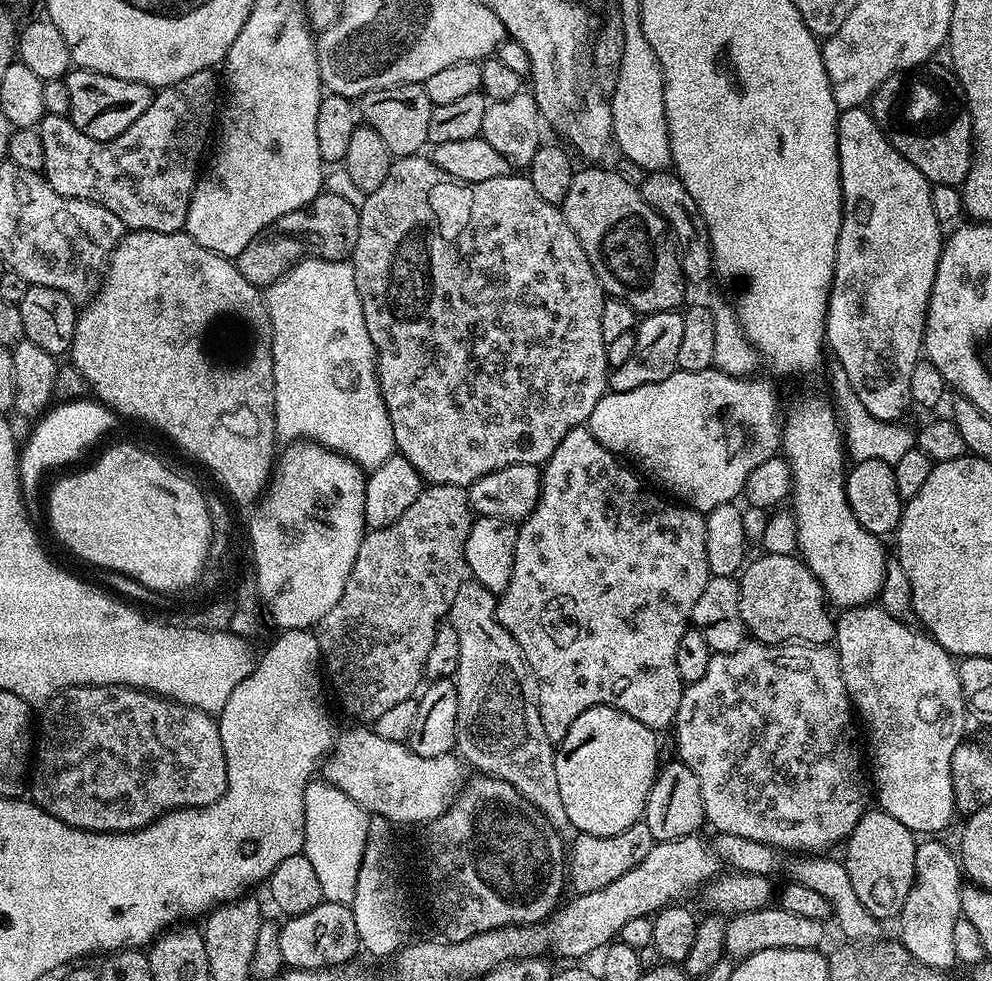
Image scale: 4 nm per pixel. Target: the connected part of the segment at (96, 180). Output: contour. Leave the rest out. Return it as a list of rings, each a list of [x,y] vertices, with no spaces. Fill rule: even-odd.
[[[211,69],[199,71],[198,74],[190,74],[190,78],[182,78],[182,82],[174,82],[171,88],[159,89],[152,97],[150,110],[146,110],[146,114],[142,114],[142,118],[138,118],[138,122],[134,122],[134,126],[130,126],[122,134],[118,134],[118,138],[114,138],[110,141],[86,138],[86,134],[82,134],[82,130],[78,130],[73,126],[72,121],[69,120],[67,116],[45,115],[44,119],[41,120],[38,125],[40,137],[42,138],[42,146],[46,149],[46,162],[44,163],[44,171],[42,173],[44,179],[47,180],[49,186],[52,187],[55,192],[62,194],[68,200],[89,200],[95,204],[106,206],[106,210],[118,214],[118,218],[123,222],[125,229],[139,230],[141,228],[149,228],[155,232],[181,231],[186,222],[186,214],[190,206],[192,191],[196,188],[198,173],[201,171],[200,155],[204,152],[206,138],[210,132],[211,126],[213,129],[218,110],[218,100],[216,104],[216,78],[214,75],[216,74]]]

